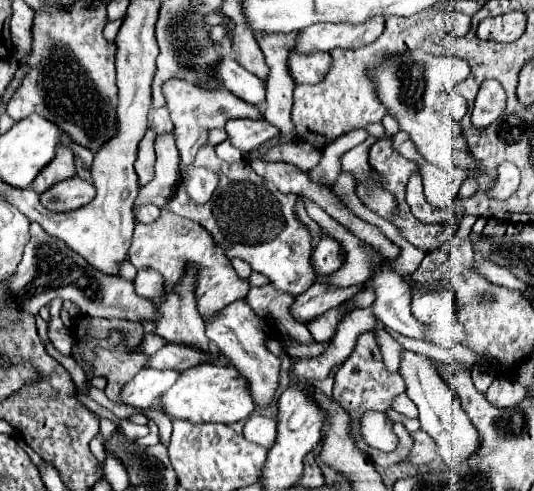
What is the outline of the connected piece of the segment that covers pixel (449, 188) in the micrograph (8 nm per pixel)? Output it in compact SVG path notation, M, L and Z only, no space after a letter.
M425 158L417 166L423 168L421 176L429 204L448 211L449 219L456 217L454 211L455 198L457 198L457 192L461 188L461 182L469 176L469 172L458 167L452 172L448 172L427 162Z

